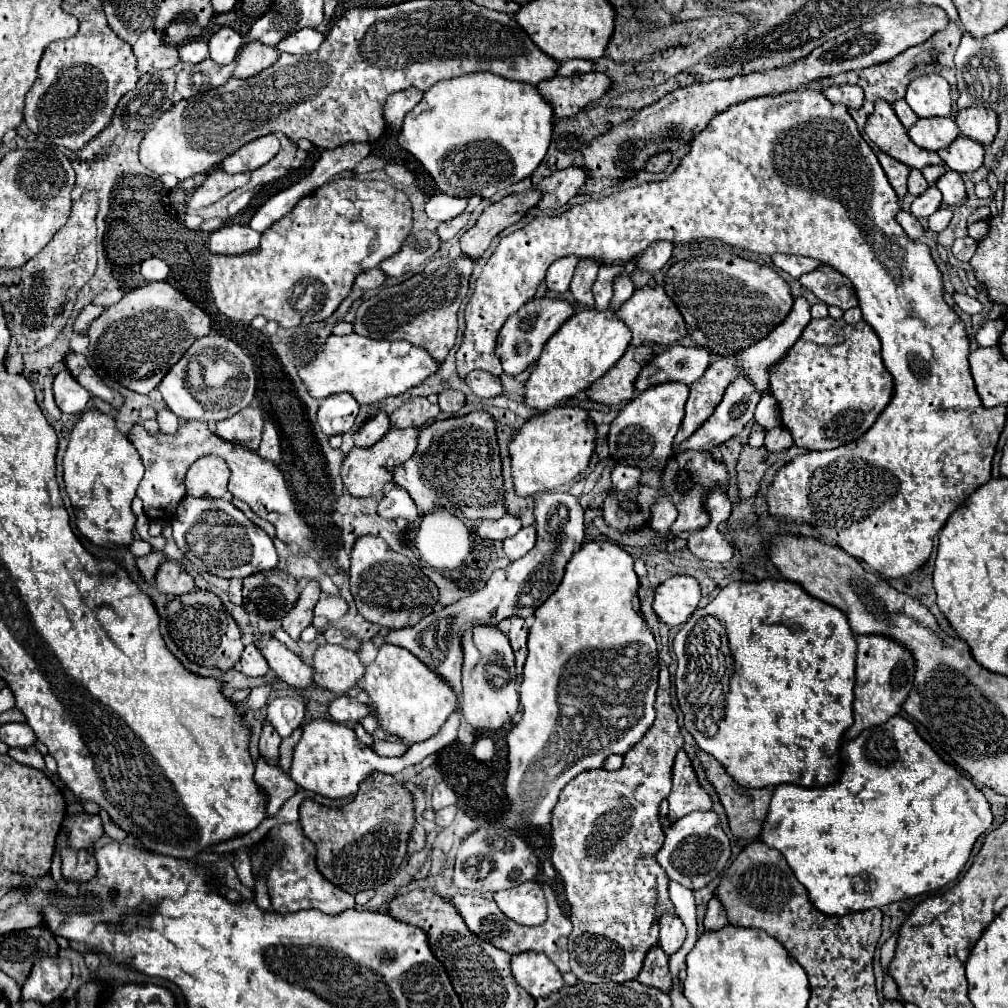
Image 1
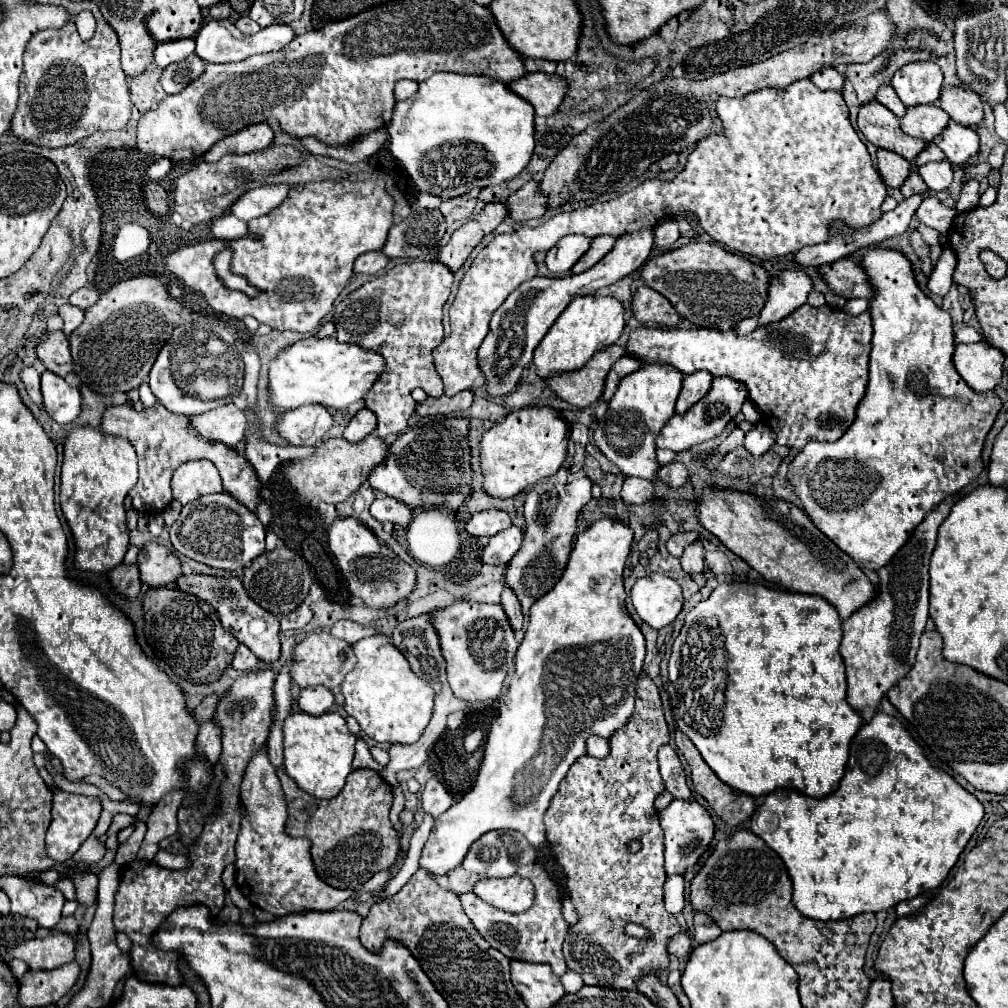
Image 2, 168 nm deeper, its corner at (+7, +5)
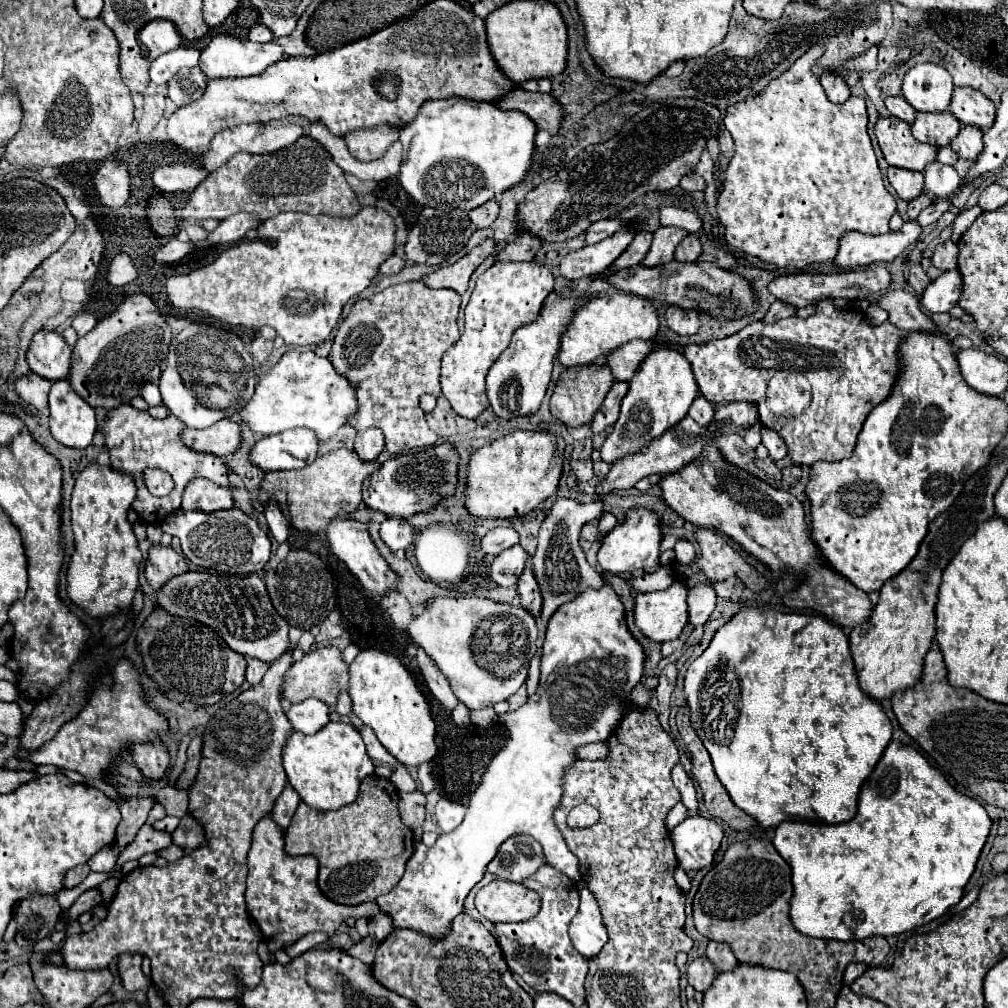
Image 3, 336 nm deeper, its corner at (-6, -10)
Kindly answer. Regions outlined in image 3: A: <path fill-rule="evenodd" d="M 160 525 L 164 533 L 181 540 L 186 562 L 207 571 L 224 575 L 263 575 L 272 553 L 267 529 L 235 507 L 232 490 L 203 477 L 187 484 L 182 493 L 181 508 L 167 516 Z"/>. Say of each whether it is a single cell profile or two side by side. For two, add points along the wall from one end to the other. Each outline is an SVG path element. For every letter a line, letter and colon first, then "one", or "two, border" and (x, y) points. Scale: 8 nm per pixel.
A: two, border (234, 507), (212, 510), (210, 512), (188, 511), (181, 508)

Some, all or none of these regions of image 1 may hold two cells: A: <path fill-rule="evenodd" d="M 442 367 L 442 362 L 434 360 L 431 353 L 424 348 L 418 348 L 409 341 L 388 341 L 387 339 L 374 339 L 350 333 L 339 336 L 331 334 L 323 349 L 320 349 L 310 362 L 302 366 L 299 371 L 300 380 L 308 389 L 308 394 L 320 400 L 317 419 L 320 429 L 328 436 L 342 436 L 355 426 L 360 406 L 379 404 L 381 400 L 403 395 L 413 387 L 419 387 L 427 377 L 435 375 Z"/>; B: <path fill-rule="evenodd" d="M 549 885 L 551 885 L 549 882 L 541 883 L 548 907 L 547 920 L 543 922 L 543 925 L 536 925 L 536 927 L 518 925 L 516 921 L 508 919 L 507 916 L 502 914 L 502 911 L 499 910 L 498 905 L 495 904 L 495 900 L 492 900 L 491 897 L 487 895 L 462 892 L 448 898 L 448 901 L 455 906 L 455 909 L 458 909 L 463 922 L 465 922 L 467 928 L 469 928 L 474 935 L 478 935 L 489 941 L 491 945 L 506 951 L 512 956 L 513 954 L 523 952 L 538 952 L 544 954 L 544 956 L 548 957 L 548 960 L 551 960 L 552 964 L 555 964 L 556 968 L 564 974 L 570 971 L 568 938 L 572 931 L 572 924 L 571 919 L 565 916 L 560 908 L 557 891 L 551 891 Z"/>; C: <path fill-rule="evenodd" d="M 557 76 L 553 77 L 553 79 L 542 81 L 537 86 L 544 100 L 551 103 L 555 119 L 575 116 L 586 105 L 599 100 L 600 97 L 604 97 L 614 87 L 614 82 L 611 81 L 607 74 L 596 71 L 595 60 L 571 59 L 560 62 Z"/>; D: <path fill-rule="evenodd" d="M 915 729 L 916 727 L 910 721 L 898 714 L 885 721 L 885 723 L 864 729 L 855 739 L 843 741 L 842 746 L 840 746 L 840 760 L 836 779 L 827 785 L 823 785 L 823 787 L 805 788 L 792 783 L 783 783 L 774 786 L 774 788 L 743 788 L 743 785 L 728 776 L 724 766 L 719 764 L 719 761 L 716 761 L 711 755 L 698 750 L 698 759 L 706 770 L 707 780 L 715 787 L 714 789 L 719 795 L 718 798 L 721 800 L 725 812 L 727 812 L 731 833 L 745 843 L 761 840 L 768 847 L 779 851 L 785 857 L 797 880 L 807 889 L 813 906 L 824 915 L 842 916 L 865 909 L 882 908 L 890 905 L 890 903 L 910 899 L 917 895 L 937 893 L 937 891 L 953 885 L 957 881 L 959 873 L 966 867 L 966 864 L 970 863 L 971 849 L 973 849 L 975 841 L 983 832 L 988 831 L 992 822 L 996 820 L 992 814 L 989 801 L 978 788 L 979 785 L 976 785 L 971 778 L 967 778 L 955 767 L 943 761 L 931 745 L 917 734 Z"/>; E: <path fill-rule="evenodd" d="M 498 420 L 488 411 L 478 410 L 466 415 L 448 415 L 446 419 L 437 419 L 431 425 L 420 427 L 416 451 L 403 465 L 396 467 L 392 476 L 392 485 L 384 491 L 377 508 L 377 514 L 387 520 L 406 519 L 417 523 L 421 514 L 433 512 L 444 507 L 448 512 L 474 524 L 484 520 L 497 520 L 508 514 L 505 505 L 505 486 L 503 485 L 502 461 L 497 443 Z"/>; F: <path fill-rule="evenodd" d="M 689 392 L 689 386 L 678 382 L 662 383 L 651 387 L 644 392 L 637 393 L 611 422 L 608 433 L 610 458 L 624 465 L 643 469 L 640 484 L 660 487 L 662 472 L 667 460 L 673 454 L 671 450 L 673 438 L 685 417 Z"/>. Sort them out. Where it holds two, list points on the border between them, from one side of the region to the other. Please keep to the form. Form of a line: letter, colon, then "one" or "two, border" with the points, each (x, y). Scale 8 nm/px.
A: two, border (320, 400), (326, 396), (347, 391), (360, 405)
B: one
C: two, border (595, 71), (576, 73), (558, 76)
D: two, border (772, 788), (768, 810), (760, 833), (761, 839)
E: two, border (393, 483), (403, 487), (408, 492), (421, 513)
F: one

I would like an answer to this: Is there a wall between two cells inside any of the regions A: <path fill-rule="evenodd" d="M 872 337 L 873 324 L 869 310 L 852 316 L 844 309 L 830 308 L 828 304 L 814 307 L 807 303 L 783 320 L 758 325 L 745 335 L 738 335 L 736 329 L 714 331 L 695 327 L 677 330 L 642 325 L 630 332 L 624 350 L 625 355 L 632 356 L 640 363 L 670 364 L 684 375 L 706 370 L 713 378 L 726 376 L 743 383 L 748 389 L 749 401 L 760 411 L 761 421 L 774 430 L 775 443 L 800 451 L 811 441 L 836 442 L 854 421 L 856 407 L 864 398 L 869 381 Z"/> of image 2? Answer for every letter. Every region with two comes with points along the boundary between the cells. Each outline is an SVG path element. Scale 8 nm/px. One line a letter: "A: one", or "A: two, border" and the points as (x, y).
A: one

